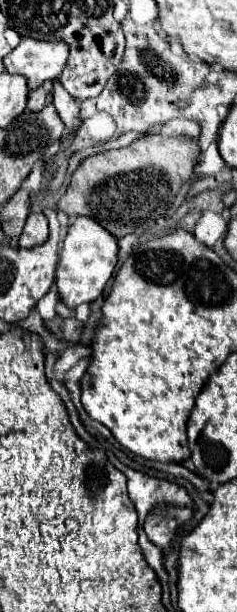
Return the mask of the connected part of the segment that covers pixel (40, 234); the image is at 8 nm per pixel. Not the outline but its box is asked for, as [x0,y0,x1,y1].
[20,211,48,247]

